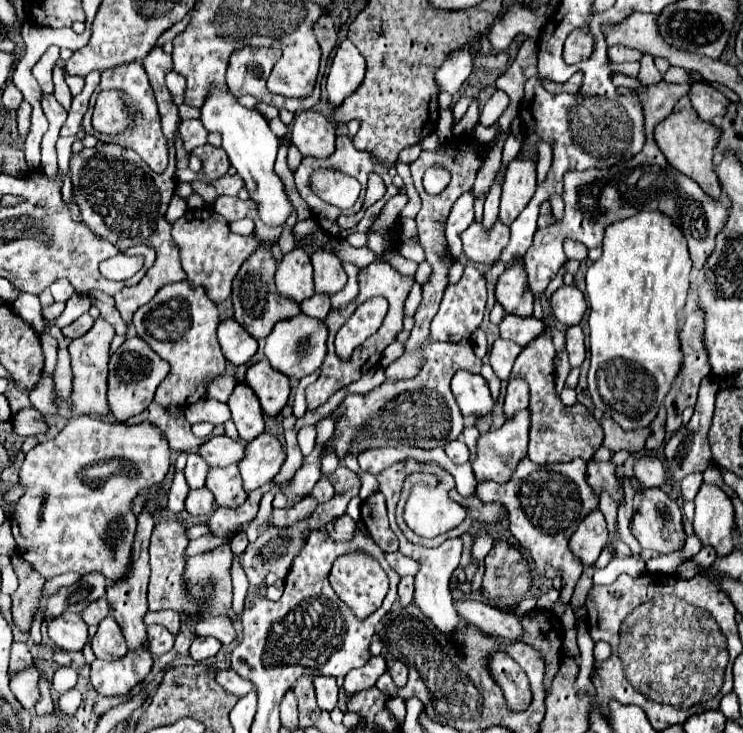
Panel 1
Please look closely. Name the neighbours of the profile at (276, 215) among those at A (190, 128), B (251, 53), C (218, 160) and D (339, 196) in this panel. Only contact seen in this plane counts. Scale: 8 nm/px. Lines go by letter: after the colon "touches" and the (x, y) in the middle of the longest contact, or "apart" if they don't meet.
A: touches (204, 126)
B: touches (232, 92)
C: touches (226, 155)
D: apart

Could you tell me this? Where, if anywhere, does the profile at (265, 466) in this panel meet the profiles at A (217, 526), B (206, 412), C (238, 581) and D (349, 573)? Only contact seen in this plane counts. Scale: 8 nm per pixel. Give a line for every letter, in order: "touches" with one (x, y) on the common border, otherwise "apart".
A: touches (261, 486)
B: apart
C: apart
D: apart

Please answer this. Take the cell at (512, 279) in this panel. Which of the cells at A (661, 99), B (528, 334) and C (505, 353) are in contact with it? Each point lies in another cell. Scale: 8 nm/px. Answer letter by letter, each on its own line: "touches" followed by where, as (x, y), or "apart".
A: touches (528, 284)
B: touches (518, 314)
C: apart

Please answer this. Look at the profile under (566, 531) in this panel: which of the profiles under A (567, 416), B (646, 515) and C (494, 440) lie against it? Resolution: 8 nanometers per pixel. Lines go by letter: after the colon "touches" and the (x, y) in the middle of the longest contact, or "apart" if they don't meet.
A: touches (554, 462)
B: apart
C: touches (508, 478)

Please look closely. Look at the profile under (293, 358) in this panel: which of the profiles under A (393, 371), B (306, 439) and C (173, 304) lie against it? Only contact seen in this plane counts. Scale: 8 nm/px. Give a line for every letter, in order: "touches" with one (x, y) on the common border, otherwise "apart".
A: apart
B: apart
C: apart

